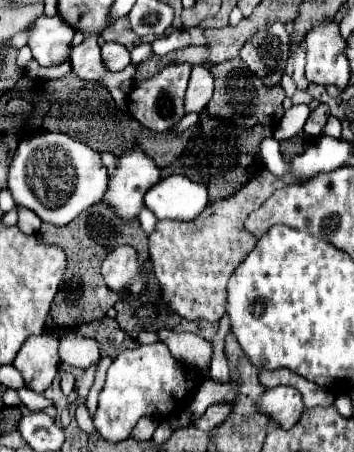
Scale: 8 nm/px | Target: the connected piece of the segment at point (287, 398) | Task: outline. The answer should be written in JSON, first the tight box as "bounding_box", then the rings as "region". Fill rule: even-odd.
{"bounding_box":[259,387,305,429],"region":[[[275,387],[267,389],[263,397],[259,397],[259,409],[267,411],[269,417],[281,425],[281,429],[291,429],[299,415],[305,411],[303,395],[295,387]]]}

